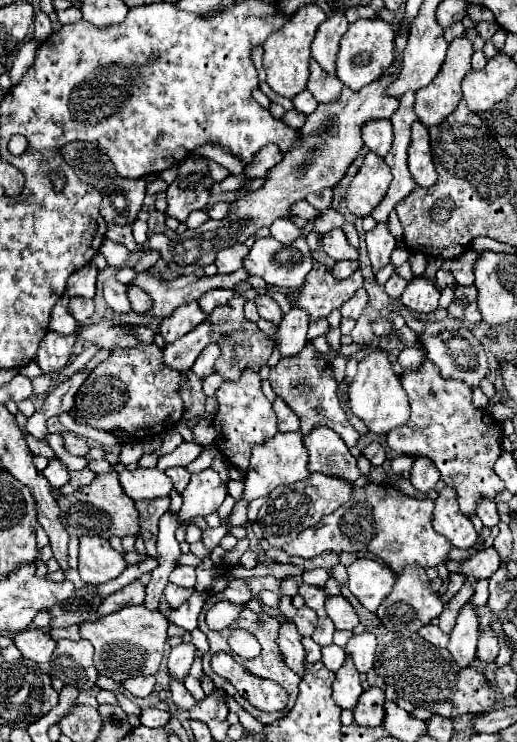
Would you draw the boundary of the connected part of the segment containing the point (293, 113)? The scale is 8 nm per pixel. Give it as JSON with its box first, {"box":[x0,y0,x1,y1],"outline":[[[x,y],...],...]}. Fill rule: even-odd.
{"box":[283,110,305,128],"outline":[[[289,110],[289,112],[285,112],[285,116],[283,116],[283,122],[289,126],[289,128],[301,128],[303,124],[305,124],[305,116],[301,114],[301,112],[297,112],[297,110]]]}

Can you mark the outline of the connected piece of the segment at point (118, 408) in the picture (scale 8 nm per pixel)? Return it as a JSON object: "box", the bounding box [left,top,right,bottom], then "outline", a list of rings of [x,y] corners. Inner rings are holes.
{"box":[75,344,183,440],"outline":[[[139,344],[133,350],[113,350],[75,396],[75,418],[79,424],[111,432],[123,430],[137,440],[161,434],[169,424],[177,424],[183,416],[183,400],[179,398],[181,374],[163,364],[163,352],[155,344]]]}

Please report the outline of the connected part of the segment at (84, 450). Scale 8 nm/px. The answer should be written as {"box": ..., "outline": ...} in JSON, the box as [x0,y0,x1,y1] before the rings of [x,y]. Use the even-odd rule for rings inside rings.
{"box":[65,432,89,456],"outline":[[[71,432],[65,434],[65,448],[71,452],[71,454],[77,454],[77,456],[87,456],[89,454],[89,444],[83,440],[83,438],[77,438],[73,436]]]}

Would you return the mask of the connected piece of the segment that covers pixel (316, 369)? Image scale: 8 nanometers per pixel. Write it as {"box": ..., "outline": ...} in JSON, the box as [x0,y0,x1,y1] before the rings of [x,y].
{"box":[269,344,359,448],"outline":[[[307,344],[297,358],[281,358],[281,362],[275,368],[271,368],[269,382],[277,392],[277,396],[285,400],[291,406],[291,410],[299,416],[303,434],[309,434],[315,426],[327,426],[343,438],[347,448],[353,448],[357,444],[359,432],[351,426],[347,414],[343,414],[343,408],[339,406],[337,380],[333,376],[331,364],[325,360],[319,360],[311,344]]]}

